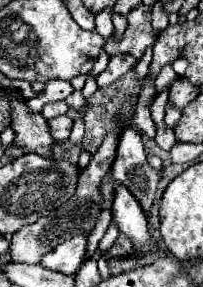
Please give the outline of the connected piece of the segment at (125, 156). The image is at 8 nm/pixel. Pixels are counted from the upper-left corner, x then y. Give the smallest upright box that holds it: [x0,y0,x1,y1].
[112,126,162,216]

